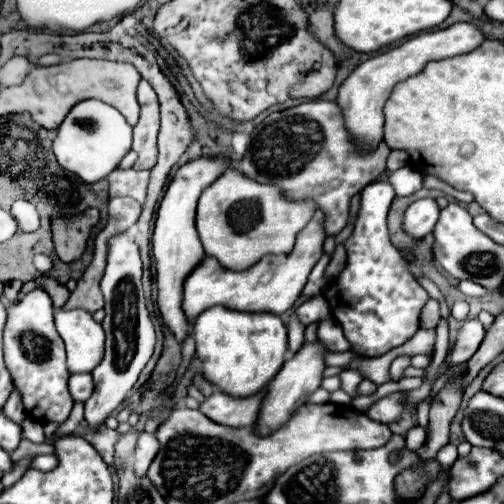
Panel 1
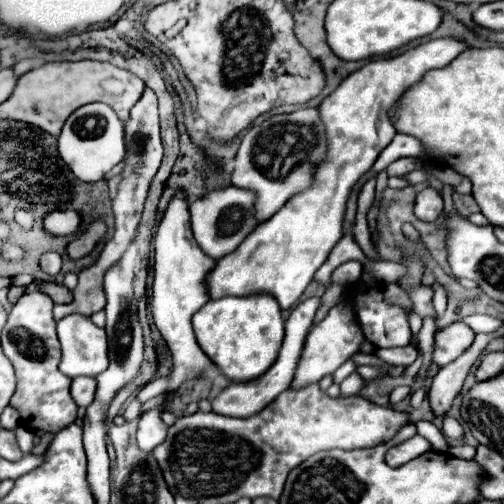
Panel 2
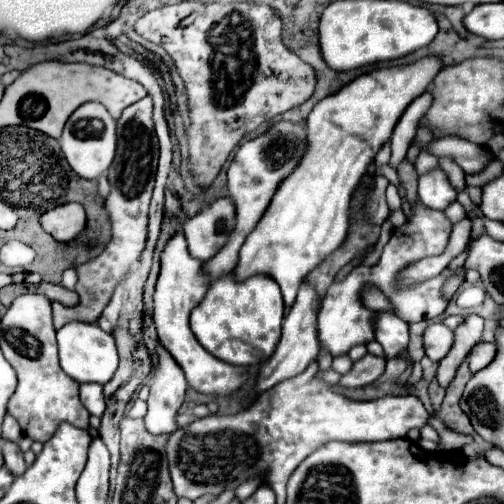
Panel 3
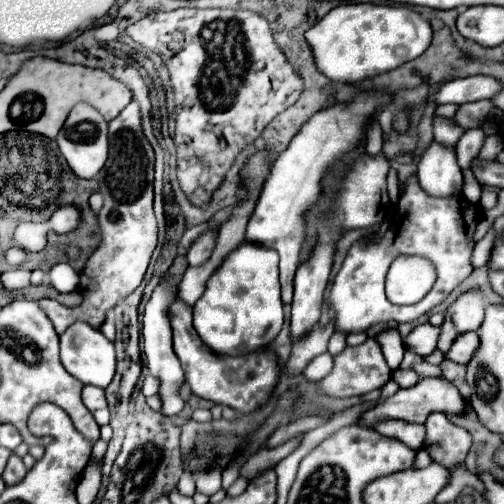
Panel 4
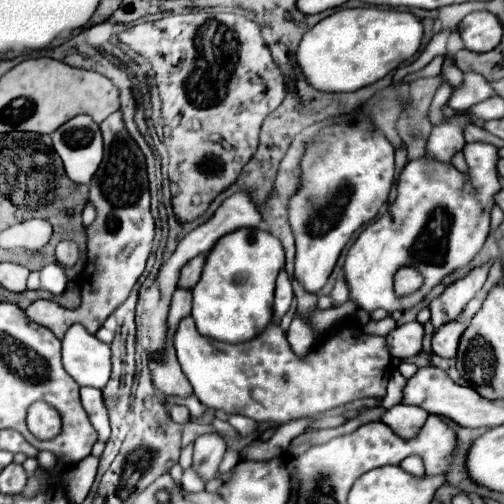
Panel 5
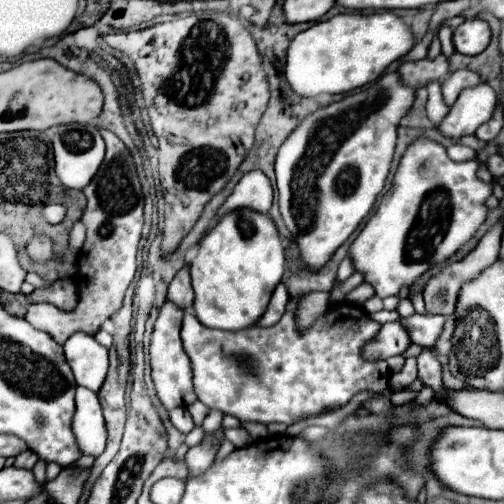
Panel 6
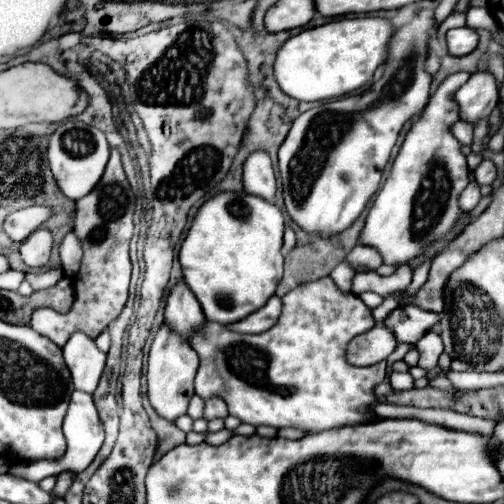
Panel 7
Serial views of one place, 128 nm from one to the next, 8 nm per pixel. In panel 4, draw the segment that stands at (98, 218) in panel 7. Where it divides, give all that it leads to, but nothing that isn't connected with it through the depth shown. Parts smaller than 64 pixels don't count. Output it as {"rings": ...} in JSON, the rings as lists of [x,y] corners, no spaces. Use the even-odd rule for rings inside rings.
{"rings":[[[132,100],[108,128],[110,158],[98,174],[100,192],[104,194],[104,206],[98,212],[102,242],[88,258],[80,276],[82,304],[70,310],[56,300],[40,300],[40,308],[48,314],[58,334],[62,334],[76,320],[100,328],[104,316],[124,296],[128,296],[144,278],[150,256],[156,248],[156,218],[154,218],[154,150],[146,140],[140,124],[140,104]]]}

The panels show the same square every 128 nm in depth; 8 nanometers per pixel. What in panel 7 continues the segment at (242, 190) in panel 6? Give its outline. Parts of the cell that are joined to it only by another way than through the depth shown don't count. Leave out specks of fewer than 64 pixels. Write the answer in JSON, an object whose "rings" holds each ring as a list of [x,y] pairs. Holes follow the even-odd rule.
{"rings":[[[254,152],[244,162],[244,192],[252,196],[260,196],[264,200],[272,200],[276,192],[276,178],[272,170],[270,156],[266,152]]]}

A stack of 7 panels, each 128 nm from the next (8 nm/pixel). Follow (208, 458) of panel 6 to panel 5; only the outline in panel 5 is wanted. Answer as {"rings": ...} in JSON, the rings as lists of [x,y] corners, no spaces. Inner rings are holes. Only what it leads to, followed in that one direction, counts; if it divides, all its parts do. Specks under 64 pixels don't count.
{"rings":[[[188,468],[188,470],[184,472],[184,476],[182,476],[182,486],[184,486],[186,492],[202,492],[202,490],[204,490],[204,482],[200,480],[200,476],[198,476],[192,468]]]}

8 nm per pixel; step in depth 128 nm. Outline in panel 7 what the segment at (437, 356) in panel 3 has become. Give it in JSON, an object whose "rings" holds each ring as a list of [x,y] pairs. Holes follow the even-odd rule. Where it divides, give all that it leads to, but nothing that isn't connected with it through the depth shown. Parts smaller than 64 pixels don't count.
{"rings":[[[376,324],[372,330],[356,336],[348,346],[348,362],[356,366],[372,366],[386,360],[396,348],[396,336],[386,324]]]}

